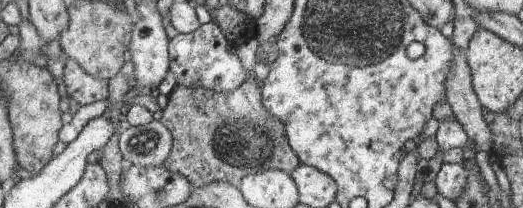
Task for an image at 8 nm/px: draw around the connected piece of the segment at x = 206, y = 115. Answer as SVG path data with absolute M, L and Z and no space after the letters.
M248 77L243 85L247 89L245 93L243 93L243 87L239 89L241 93L239 97L237 97L237 91L231 93L231 111L225 104L225 95L177 85L169 96L161 119L174 135L174 146L165 165L170 170L185 174L197 188L205 187L213 182L227 182L240 190L244 179L249 174L267 170L281 170L288 174L295 171L301 165L300 159L290 146L284 123L264 104L262 87L259 87L258 81L255 77Z

